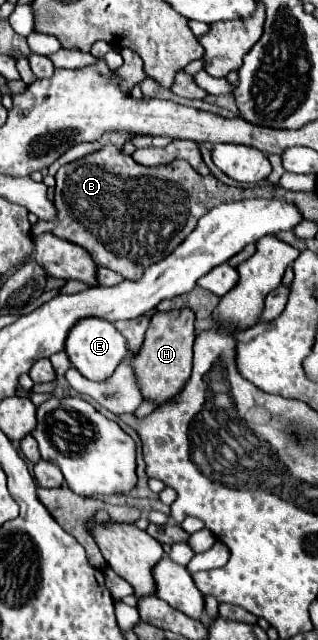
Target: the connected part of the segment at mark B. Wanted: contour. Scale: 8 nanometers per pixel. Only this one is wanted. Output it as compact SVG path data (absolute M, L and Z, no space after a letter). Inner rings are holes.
M105 147L63 165L55 179L59 219L55 223L37 221L31 227L33 237L49 231L77 243L89 251L95 265L129 279L139 279L145 267L167 257L195 229L197 221L219 203L257 197L283 199L287 193L275 185L253 189L229 187L213 175L199 175L183 161L171 163L171 167L143 167L115 147ZM139 179L147 179L147 183L137 183Z

